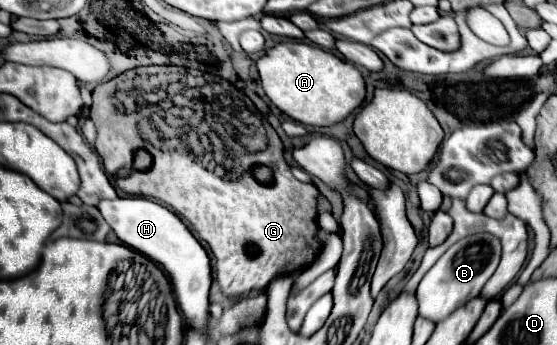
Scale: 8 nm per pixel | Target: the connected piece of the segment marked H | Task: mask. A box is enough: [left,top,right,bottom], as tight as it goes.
[103,197,211,329]

